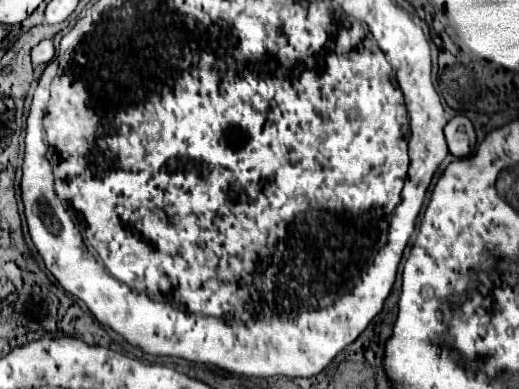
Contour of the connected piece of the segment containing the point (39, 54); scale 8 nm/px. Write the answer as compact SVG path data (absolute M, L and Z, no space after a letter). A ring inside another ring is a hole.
M44 39L40 41L34 49L32 49L32 63L40 65L40 63L48 63L54 57L54 43L52 39Z

